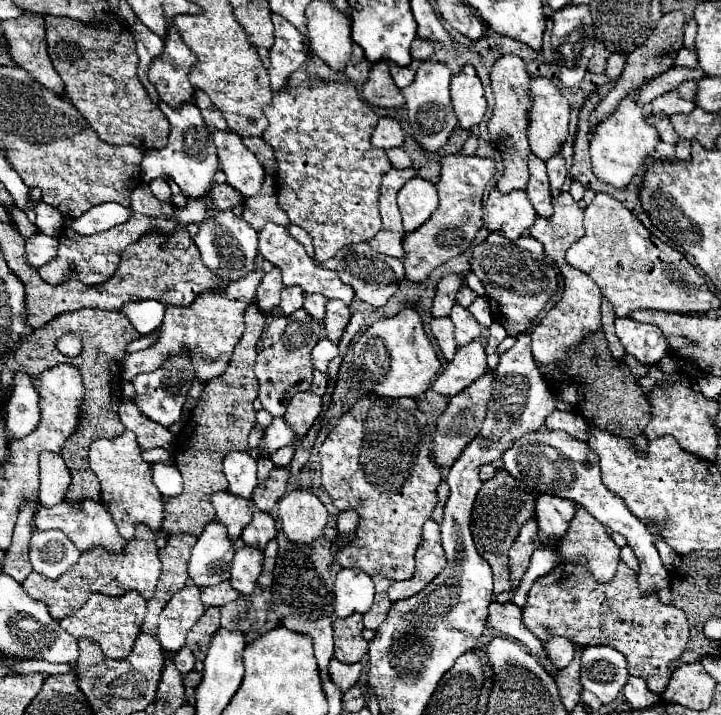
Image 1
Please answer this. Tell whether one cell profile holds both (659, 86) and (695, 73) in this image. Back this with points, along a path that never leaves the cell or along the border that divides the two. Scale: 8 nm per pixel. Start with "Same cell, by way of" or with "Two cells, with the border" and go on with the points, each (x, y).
Same cell, by way of (682, 72)

